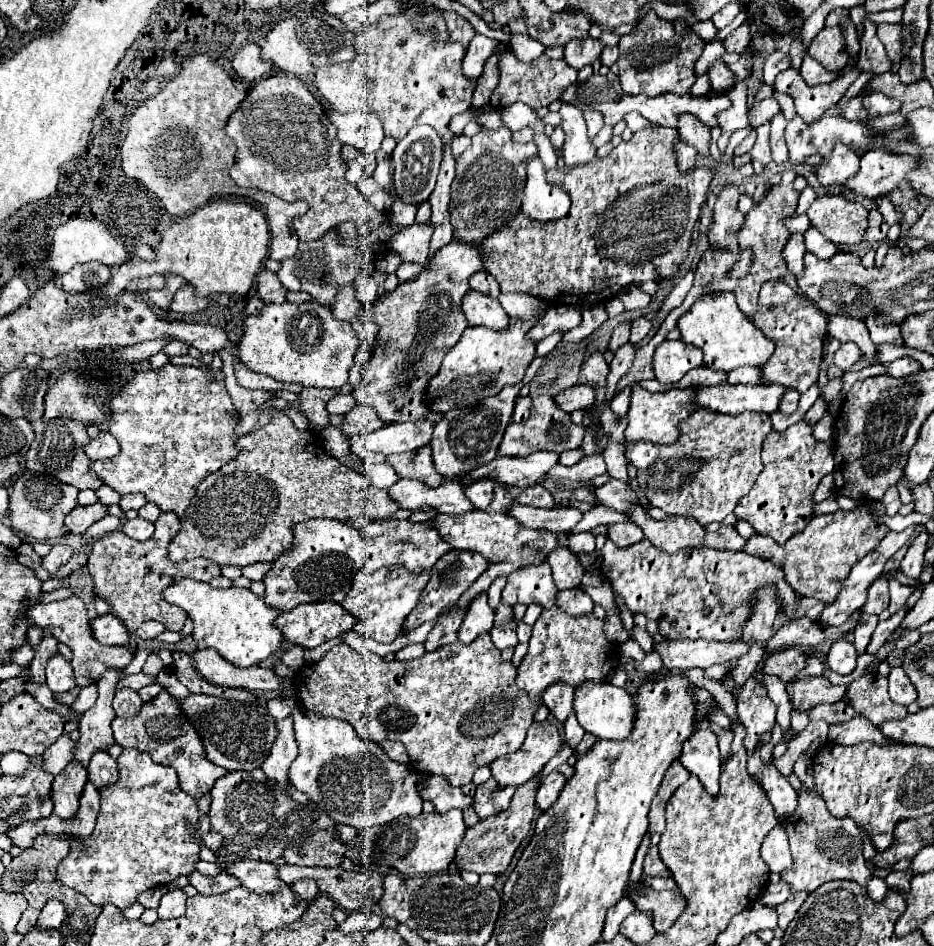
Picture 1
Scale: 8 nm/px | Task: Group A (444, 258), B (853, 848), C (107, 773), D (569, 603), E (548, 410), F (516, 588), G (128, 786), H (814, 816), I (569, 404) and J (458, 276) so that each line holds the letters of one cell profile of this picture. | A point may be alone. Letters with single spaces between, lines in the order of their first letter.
A J
B H
C
D
E
F
G
I

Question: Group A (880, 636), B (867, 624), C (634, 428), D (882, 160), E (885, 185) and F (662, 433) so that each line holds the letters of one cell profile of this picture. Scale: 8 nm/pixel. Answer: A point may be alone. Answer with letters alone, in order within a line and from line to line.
A
B
C F
D E

